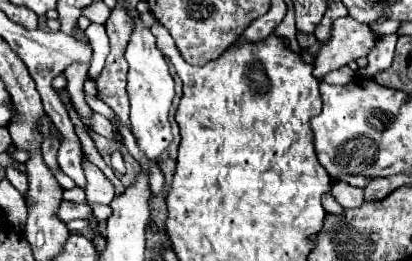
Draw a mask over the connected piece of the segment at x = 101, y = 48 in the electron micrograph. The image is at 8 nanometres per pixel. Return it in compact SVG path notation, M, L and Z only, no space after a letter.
M91 24L87 30L85 30L87 38L89 38L89 44L93 46L93 62L89 66L89 80L95 80L97 74L103 70L103 64L105 64L105 58L109 54L109 38L105 34L105 28L101 24Z

